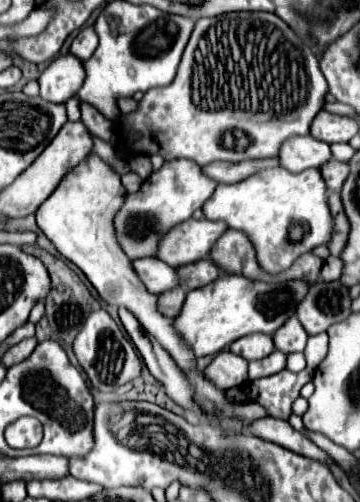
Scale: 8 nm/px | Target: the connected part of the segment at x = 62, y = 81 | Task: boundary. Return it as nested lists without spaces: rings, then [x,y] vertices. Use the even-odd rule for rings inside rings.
[[[72,54],[58,56],[38,78],[40,98],[54,104],[64,104],[70,96],[78,92],[84,80],[84,68]]]

